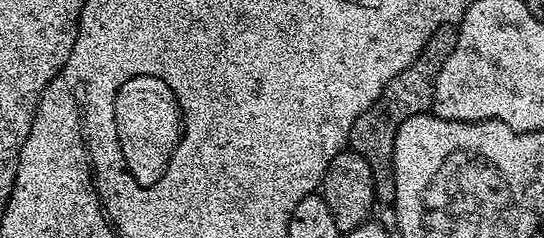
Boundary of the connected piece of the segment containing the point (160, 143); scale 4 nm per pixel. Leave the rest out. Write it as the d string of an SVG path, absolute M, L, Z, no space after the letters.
M130 77L130 81L123 83L116 94L114 121L120 138L120 152L124 163L128 166L128 172L132 175L132 182L143 187L150 187L157 183L164 170L168 168L170 157L180 144L182 134L182 112L176 103L174 93L166 85L166 81L158 77Z

